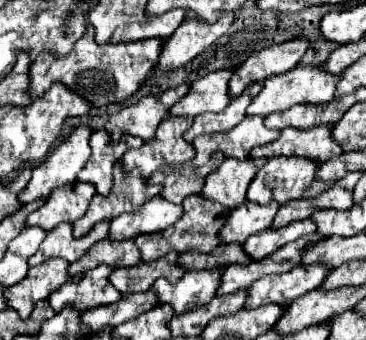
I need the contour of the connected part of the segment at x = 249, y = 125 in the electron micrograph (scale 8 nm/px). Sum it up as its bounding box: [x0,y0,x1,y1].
[194,116,280,166]

